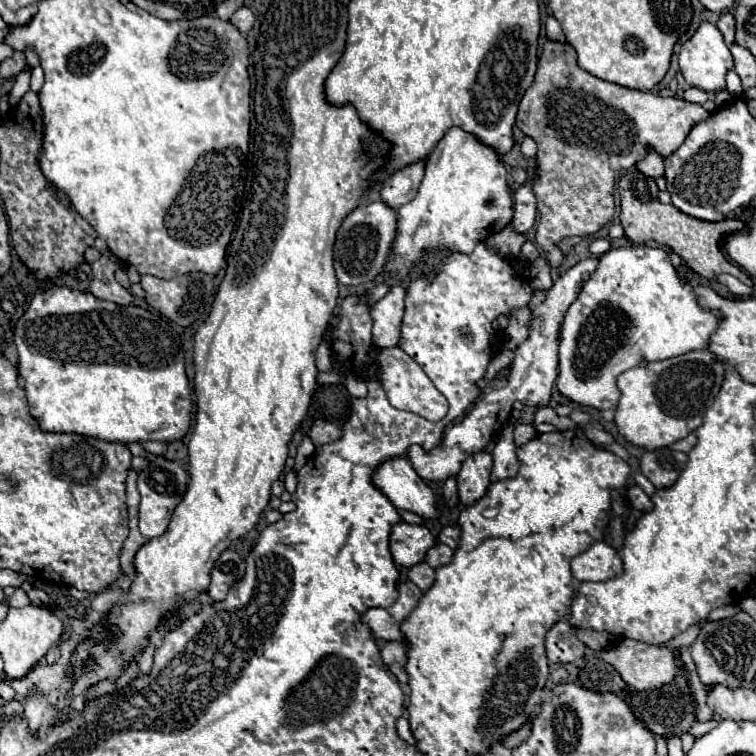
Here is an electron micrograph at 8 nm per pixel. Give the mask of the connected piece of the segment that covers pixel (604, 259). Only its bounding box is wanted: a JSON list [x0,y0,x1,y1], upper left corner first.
[556,245,722,411]

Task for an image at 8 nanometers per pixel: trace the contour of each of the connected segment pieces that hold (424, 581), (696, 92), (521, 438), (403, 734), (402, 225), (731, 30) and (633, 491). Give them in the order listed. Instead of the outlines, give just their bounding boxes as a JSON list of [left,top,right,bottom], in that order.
[[408,563,434,591],[684,87,710,103],[514,423,536,447],[396,717,415,745],[386,127,512,279],[716,11,736,45],[626,485,652,511]]

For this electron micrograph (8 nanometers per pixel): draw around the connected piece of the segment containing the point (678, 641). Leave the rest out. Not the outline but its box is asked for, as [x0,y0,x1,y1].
[658,625,701,650]

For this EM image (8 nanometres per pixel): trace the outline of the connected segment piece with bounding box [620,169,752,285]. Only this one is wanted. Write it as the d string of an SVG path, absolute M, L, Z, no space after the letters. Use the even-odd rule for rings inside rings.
M634 169L634 173L626 173L622 177L622 183L628 183L628 189L620 191L620 195L622 195L620 221L622 221L626 235L634 243L658 241L662 245L668 245L672 251L676 251L688 263L688 267L692 267L698 275L702 275L706 279L716 279L716 275L730 273L730 275L738 277L742 283L752 285L750 275L746 271L742 271L740 267L734 267L734 263L730 263L722 251L724 235L732 235L736 231L746 229L746 225L740 219L724 219L718 223L708 223L708 221L688 217L688 215L680 213L674 205L660 203L656 181L652 177L642 175L636 169Z

